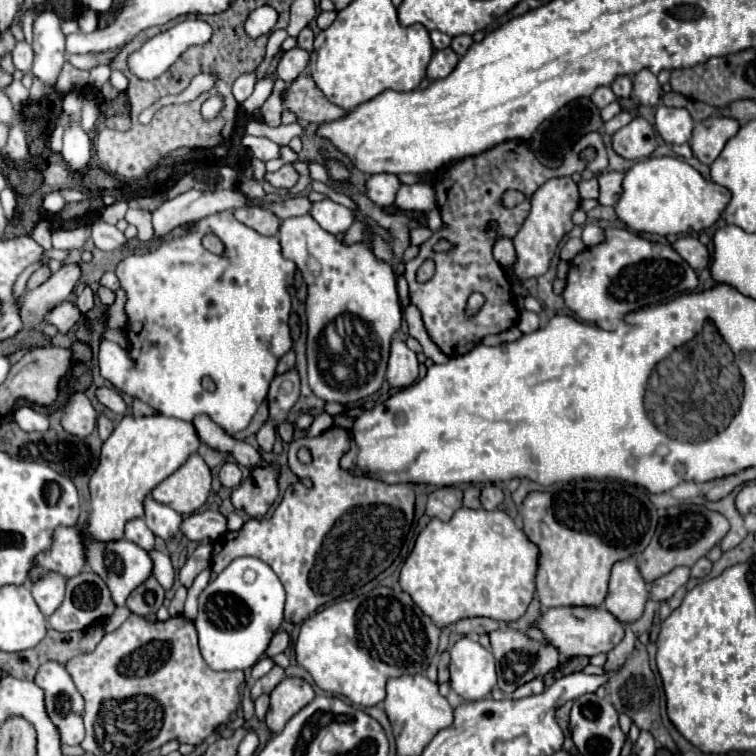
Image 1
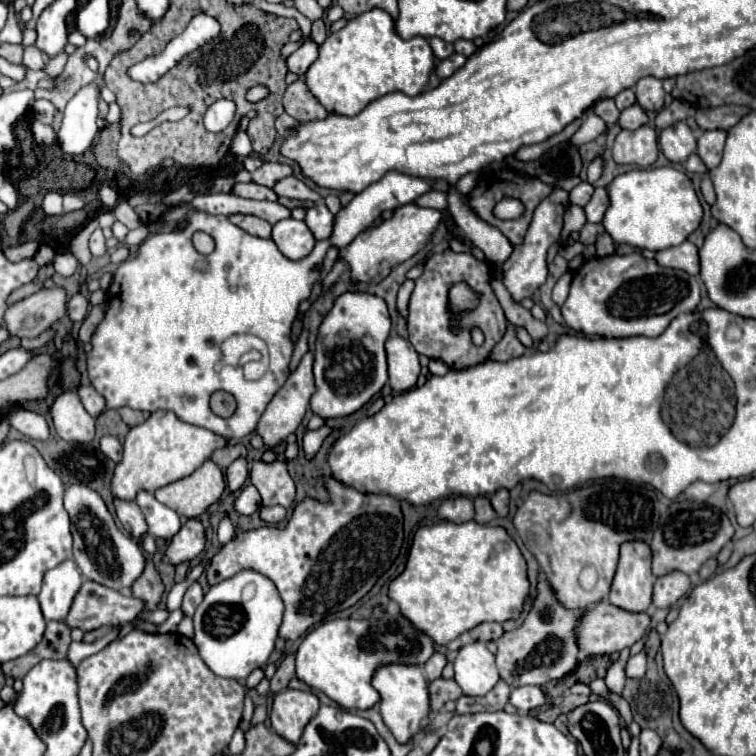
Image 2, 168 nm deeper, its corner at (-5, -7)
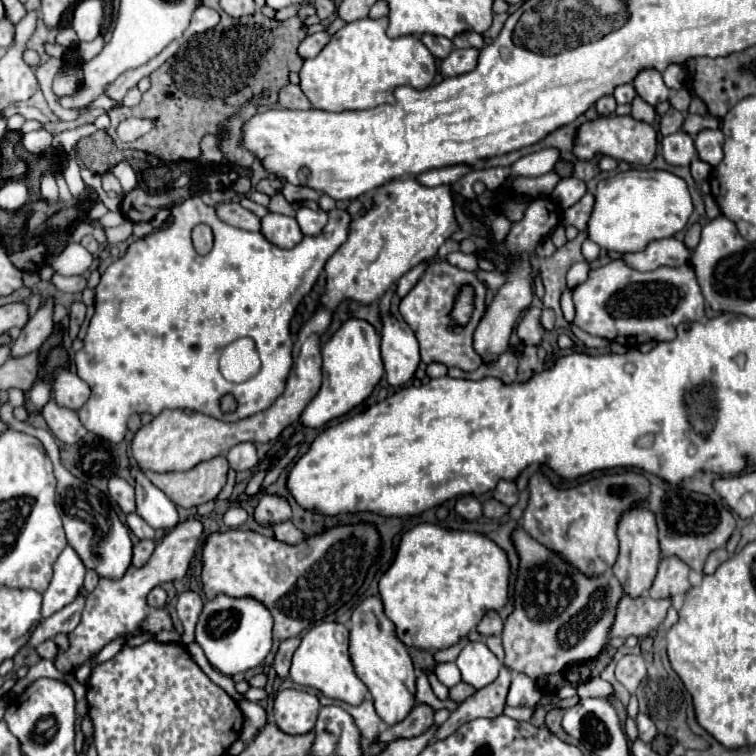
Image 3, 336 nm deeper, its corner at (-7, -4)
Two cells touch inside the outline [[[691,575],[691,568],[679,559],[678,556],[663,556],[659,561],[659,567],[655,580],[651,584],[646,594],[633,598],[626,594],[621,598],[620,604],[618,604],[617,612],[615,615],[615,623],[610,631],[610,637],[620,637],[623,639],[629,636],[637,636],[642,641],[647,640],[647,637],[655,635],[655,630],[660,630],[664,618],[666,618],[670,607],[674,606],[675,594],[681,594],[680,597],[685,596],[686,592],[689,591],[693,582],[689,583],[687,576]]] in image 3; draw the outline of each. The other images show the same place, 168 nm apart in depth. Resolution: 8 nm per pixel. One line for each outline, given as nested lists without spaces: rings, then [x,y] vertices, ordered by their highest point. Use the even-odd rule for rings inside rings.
[[[663,556],[659,561],[655,580],[646,594],[656,599],[675,599],[675,594],[683,597],[694,586],[693,582],[689,583],[687,580],[689,575],[692,576],[691,568],[678,556]]]
[[[625,593],[618,604],[610,637],[626,639],[634,635],[645,641],[647,637],[656,634],[657,626],[660,630],[672,606],[674,606],[673,598],[656,599],[647,594],[633,598]]]

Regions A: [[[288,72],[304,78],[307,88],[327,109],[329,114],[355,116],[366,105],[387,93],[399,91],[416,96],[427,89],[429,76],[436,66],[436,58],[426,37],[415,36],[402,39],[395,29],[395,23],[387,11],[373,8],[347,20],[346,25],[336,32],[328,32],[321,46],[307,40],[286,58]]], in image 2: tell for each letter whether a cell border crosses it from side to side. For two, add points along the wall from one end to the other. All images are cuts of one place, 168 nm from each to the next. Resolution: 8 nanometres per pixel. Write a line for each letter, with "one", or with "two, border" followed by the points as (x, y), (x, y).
A: two, border (319, 46), (317, 56), (308, 67), (304, 78)

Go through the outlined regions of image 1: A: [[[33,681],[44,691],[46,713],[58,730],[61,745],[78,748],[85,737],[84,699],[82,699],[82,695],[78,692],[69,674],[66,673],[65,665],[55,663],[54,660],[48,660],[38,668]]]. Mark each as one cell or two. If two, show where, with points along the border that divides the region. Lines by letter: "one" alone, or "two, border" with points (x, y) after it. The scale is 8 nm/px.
A: one

